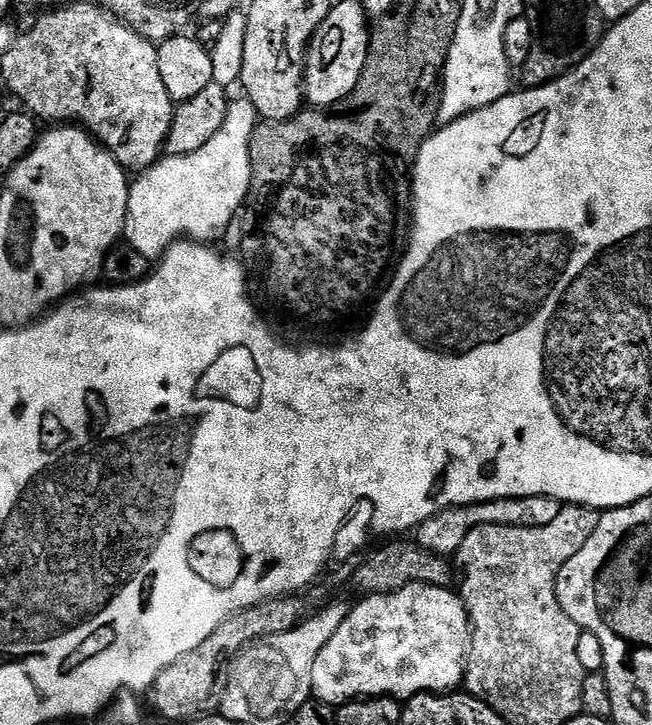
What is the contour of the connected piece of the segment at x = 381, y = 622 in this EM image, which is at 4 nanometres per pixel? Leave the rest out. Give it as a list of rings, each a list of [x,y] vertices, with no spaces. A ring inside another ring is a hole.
[[[407,584],[402,590],[364,596],[361,601],[357,608],[349,611],[342,626],[338,626],[334,638],[322,646],[314,662],[312,695],[321,704],[339,706],[369,696],[407,698],[423,692],[447,694],[463,685],[472,643],[472,625],[468,608],[452,588]]]

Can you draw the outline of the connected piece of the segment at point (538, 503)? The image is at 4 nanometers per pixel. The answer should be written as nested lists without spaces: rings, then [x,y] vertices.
[[[527,496],[509,500],[491,500],[485,504],[467,504],[465,508],[448,508],[442,514],[422,522],[419,528],[415,529],[414,539],[416,543],[434,554],[452,558],[462,546],[462,542],[466,542],[466,536],[470,530],[474,530],[474,526],[483,524],[505,524],[523,528],[550,526],[550,522],[554,522],[554,518],[558,518],[561,507],[561,501],[549,496]]]

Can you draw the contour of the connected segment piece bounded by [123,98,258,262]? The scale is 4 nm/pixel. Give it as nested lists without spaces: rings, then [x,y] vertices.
[[[247,98],[239,99],[240,100],[233,99],[231,103],[229,103],[228,117],[222,126],[222,130],[218,130],[218,134],[214,134],[214,138],[210,138],[210,142],[206,142],[206,146],[202,146],[202,150],[194,150],[194,154],[186,154],[185,156],[165,155],[150,167],[143,169],[143,171],[137,175],[140,176],[137,180],[135,177],[135,179],[131,181],[128,190],[128,213],[126,214],[126,226],[124,227],[123,239],[126,241],[127,247],[138,250],[138,254],[146,254],[146,258],[149,262],[159,261],[172,244],[185,238],[197,242],[212,242],[212,239],[214,239],[215,236],[222,235],[223,232],[231,226],[232,219],[236,216],[236,211],[243,206],[244,200],[246,204],[246,201],[249,199],[250,189],[252,186],[252,159],[250,158],[248,143],[256,129],[258,113],[255,105],[253,105]]]

